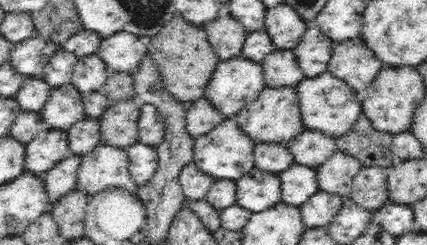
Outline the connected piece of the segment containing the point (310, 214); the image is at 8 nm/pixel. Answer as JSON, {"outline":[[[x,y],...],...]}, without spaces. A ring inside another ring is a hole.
{"outline":[[[317,191],[310,196],[300,207],[301,220],[305,229],[327,228],[328,224],[339,212],[344,201],[339,195]]]}

